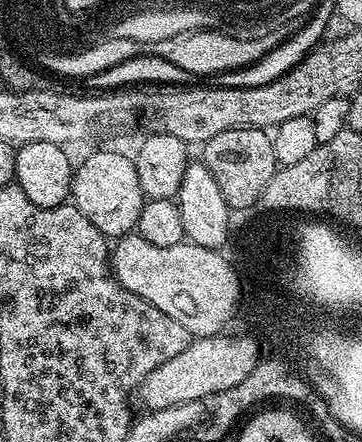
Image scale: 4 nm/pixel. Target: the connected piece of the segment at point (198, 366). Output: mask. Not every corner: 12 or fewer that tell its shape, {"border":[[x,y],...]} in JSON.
{"border":[[251,336],[198,337],[145,376],[144,407],[206,401],[247,384]]}

